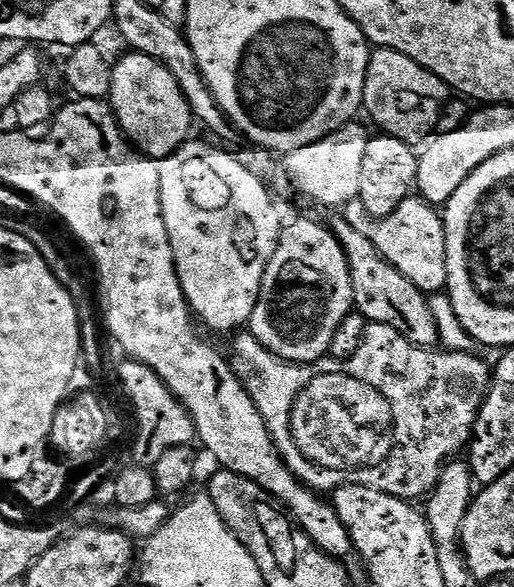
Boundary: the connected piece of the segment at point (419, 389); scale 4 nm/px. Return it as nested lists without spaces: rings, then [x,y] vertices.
[[[375,321],[375,323],[369,322],[363,333],[362,338],[359,343],[355,346],[355,350],[347,358],[345,358],[339,364],[339,372],[349,375],[358,381],[364,381],[372,386],[376,391],[380,391],[388,402],[390,402],[390,407],[392,407],[393,415],[393,425],[394,425],[394,444],[391,445],[394,448],[394,457],[398,457],[398,465],[402,465],[402,461],[410,461],[410,465],[414,465],[414,473],[418,473],[418,477],[426,477],[426,485],[422,485],[422,489],[418,489],[418,499],[425,498],[433,492],[435,486],[438,485],[439,475],[442,473],[444,468],[444,462],[447,462],[450,458],[457,456],[458,453],[465,450],[474,434],[474,425],[477,421],[477,415],[487,397],[487,393],[490,389],[490,384],[492,382],[493,370],[491,364],[489,365],[480,357],[468,353],[466,351],[440,351],[441,349],[433,349],[430,347],[416,346],[406,337],[400,335],[400,331],[396,331],[394,325],[384,324],[381,321]]]

